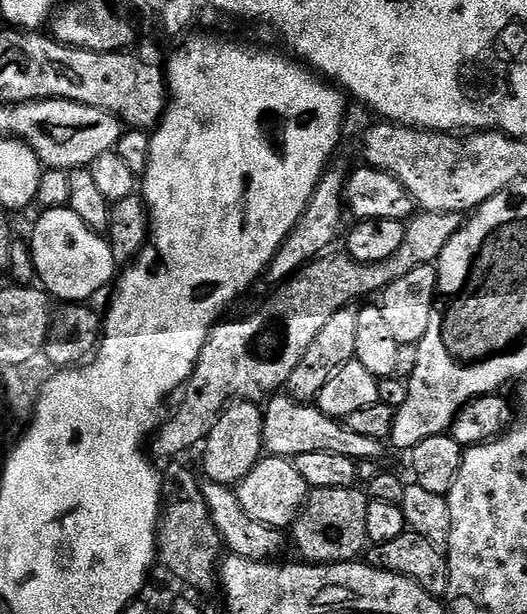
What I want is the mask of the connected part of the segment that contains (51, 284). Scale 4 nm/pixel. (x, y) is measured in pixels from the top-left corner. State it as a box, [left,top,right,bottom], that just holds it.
[30,208,118,301]

